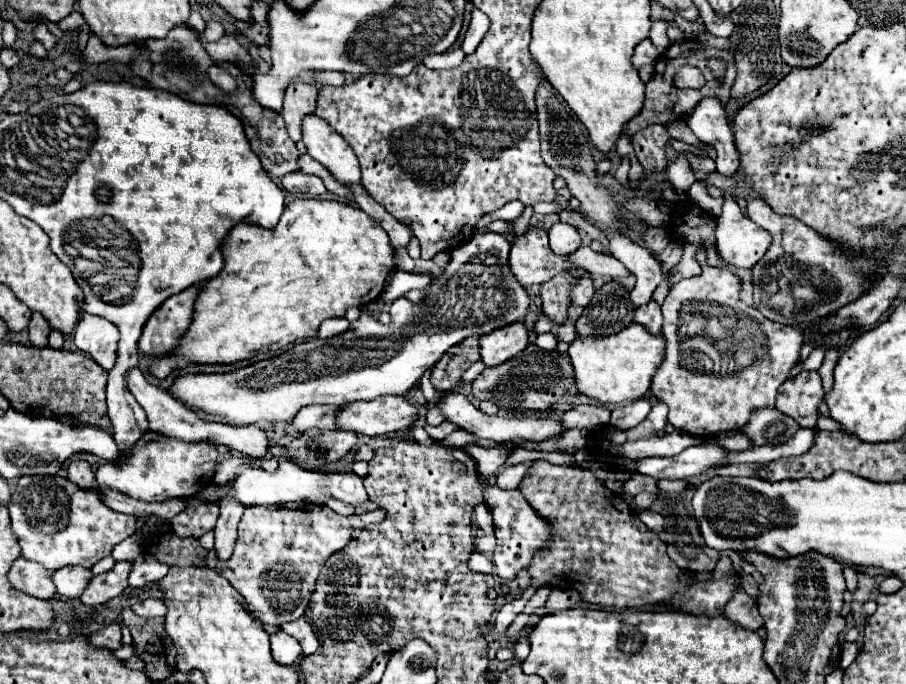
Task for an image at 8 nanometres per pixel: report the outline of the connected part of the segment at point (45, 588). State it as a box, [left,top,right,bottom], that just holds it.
[8,557,56,599]

